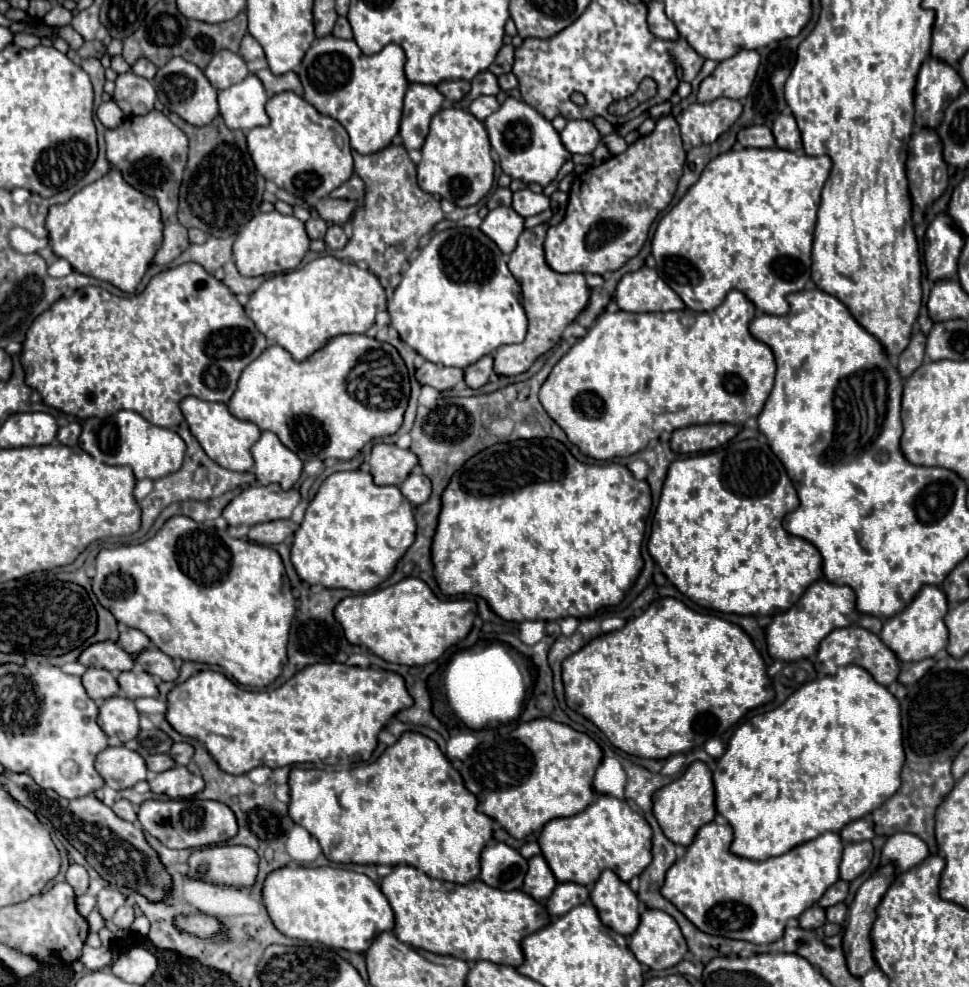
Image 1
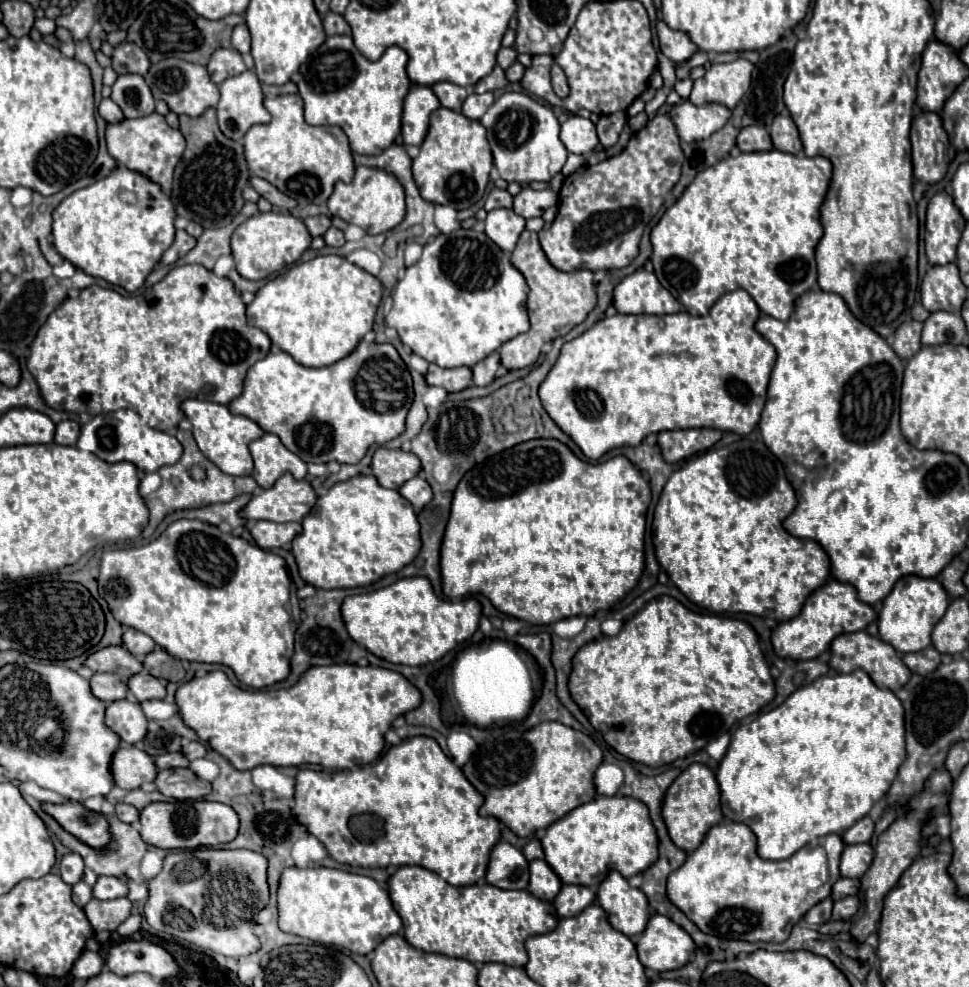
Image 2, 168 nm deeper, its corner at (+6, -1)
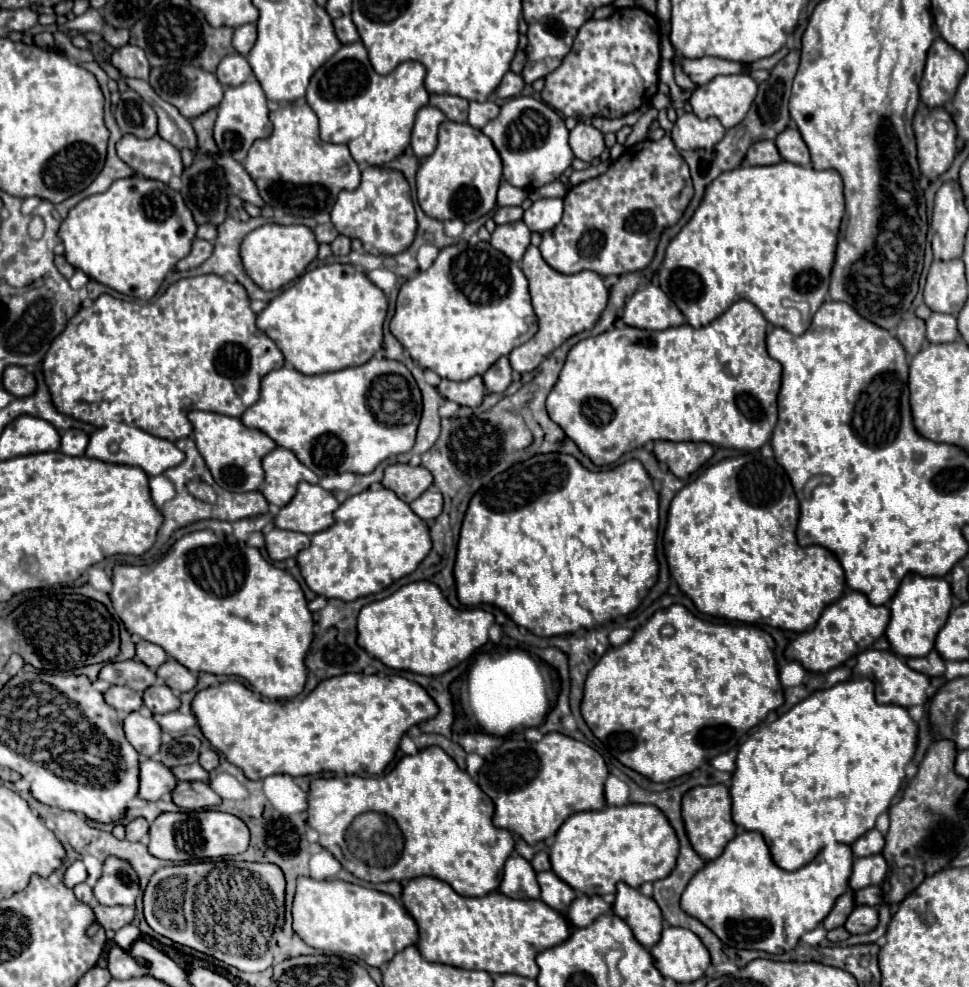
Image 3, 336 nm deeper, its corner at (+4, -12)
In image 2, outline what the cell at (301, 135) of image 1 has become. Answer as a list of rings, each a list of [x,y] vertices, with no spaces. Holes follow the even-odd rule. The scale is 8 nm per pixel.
[[[300,95],[264,99],[264,107],[272,115],[272,121],[266,125],[254,125],[244,135],[244,157],[248,169],[256,177],[266,179],[288,197],[300,201],[300,205],[322,205],[332,195],[336,181],[352,181],[352,151],[348,147],[348,137],[340,127],[308,125],[304,121]]]

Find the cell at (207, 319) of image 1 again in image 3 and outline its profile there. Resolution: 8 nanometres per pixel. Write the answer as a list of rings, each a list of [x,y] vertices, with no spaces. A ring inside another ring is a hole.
[[[204,274],[204,276],[192,276],[192,278],[182,278],[176,284],[172,284],[164,296],[152,302],[130,302],[130,300],[118,300],[110,294],[102,294],[98,300],[94,300],[92,306],[82,308],[66,326],[66,330],[52,342],[42,368],[44,368],[44,380],[50,388],[52,402],[58,408],[58,412],[72,416],[76,420],[88,422],[92,426],[108,426],[112,422],[126,422],[134,424],[142,430],[146,430],[152,436],[160,436],[164,440],[176,442],[180,438],[190,436],[192,424],[188,420],[190,410],[210,410],[226,416],[242,416],[246,408],[250,408],[258,398],[260,398],[260,382],[262,378],[274,370],[284,366],[284,356],[280,348],[256,326],[256,314],[250,308],[250,298],[246,294],[246,288],[238,282],[226,282],[222,276],[216,274]]]

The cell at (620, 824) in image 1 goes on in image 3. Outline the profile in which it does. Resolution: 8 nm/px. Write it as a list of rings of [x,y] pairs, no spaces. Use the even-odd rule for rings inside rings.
[[[624,804],[624,806],[606,806],[598,812],[576,812],[572,814],[558,830],[556,842],[550,848],[552,870],[558,878],[570,884],[574,890],[584,894],[614,894],[618,882],[626,882],[632,888],[640,888],[644,882],[656,882],[668,876],[676,866],[676,856],[680,842],[676,840],[674,828],[668,824],[664,812],[650,804]]]

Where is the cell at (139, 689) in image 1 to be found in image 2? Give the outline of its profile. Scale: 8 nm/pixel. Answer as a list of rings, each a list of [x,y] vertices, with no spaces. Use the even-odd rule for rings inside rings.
[[[146,669],[140,671],[140,673],[136,673],[134,677],[130,677],[126,685],[128,685],[128,691],[140,703],[148,701],[148,699],[164,699],[164,695],[166,695],[164,685],[156,677],[152,677],[150,673],[146,673]]]

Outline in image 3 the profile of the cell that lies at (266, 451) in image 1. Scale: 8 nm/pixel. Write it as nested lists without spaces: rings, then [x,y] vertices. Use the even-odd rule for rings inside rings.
[[[276,448],[272,450],[268,456],[264,456],[262,460],[266,478],[264,484],[260,488],[260,492],[264,494],[264,498],[270,504],[276,504],[278,508],[286,506],[292,496],[296,494],[296,488],[302,480],[310,482],[310,484],[318,484],[318,476],[306,468],[292,450],[286,448]]]

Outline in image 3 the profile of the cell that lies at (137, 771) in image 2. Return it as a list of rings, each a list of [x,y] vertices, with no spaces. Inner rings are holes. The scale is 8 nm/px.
[[[146,758],[140,762],[140,798],[160,800],[164,794],[170,794],[172,788],[176,788],[176,782],[178,780],[172,770],[158,760]]]

